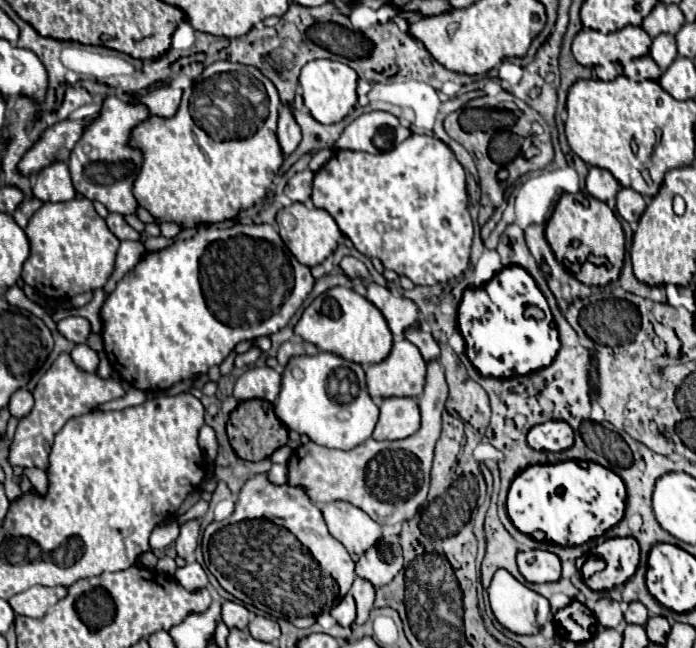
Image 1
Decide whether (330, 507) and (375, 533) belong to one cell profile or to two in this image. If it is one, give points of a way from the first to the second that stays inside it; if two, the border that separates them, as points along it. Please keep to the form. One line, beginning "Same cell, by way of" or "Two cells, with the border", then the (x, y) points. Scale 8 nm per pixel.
Same cell, by way of (353, 522)

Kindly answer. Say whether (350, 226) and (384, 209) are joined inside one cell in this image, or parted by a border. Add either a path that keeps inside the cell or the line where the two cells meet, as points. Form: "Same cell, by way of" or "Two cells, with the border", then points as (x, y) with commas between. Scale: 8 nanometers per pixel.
Same cell, by way of (367, 217)

